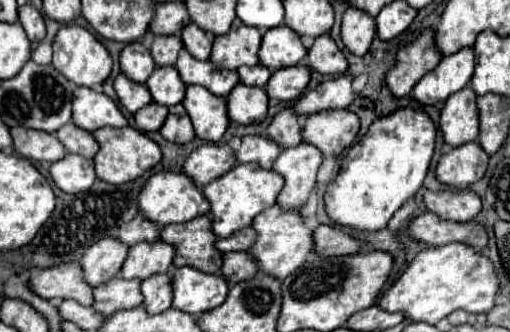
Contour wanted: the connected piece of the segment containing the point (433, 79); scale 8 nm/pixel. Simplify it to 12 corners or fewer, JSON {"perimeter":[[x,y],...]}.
{"perimeter":[[473,48],[441,58],[415,84],[423,106],[445,102],[469,84]]}

